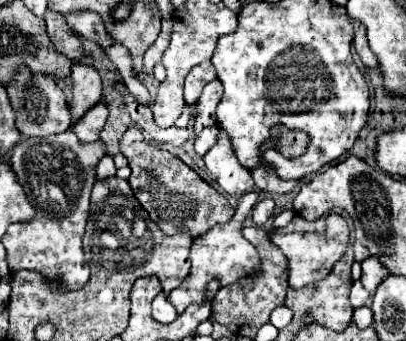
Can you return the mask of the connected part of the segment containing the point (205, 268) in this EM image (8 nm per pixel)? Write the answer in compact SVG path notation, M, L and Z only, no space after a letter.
M249 191L247 195L241 197L241 203L239 203L239 207L229 223L215 225L215 229L211 229L211 233L205 233L203 237L197 237L193 241L193 245L191 245L191 263L193 263L191 271L185 277L185 281L169 293L169 301L173 303L177 313L183 313L193 303L197 303L197 305L207 303L207 285L211 281L217 281L221 287L225 287L225 285L239 283L245 277L255 277L259 273L259 265L261 265L259 253L241 233L243 223L257 201L259 201L257 193Z

